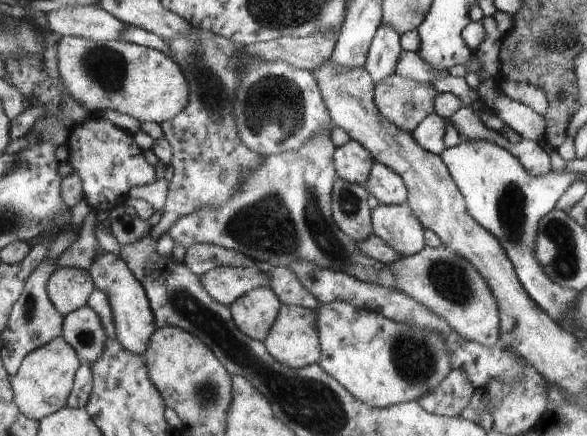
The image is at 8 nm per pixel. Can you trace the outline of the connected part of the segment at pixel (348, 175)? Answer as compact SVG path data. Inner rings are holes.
M353 139L349 140L347 144L337 147L334 160L337 176L350 183L363 186L367 184L370 172L376 163L372 152Z

